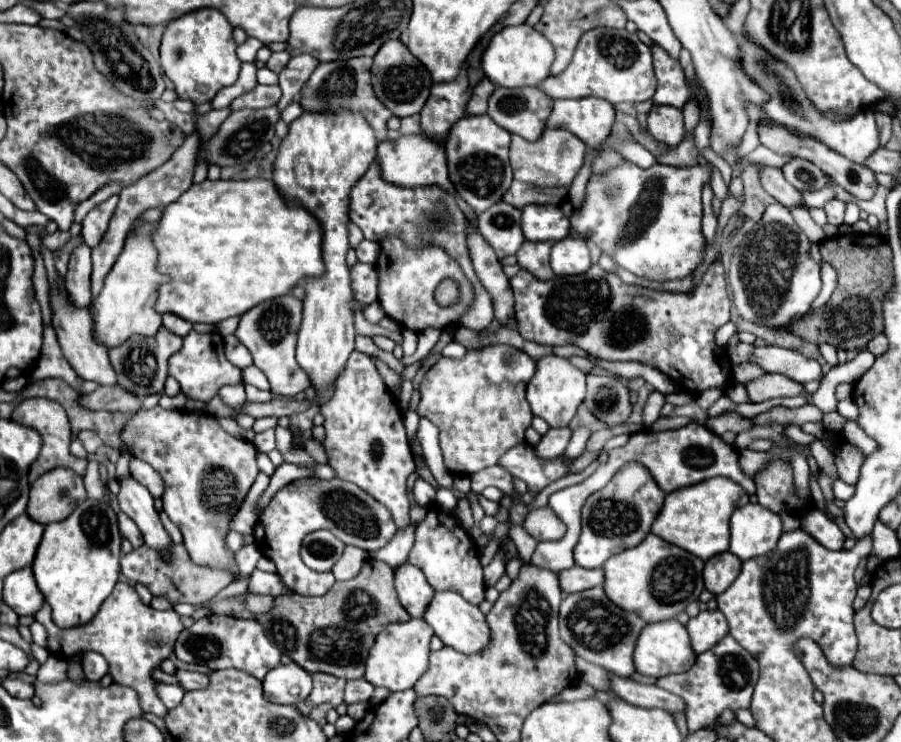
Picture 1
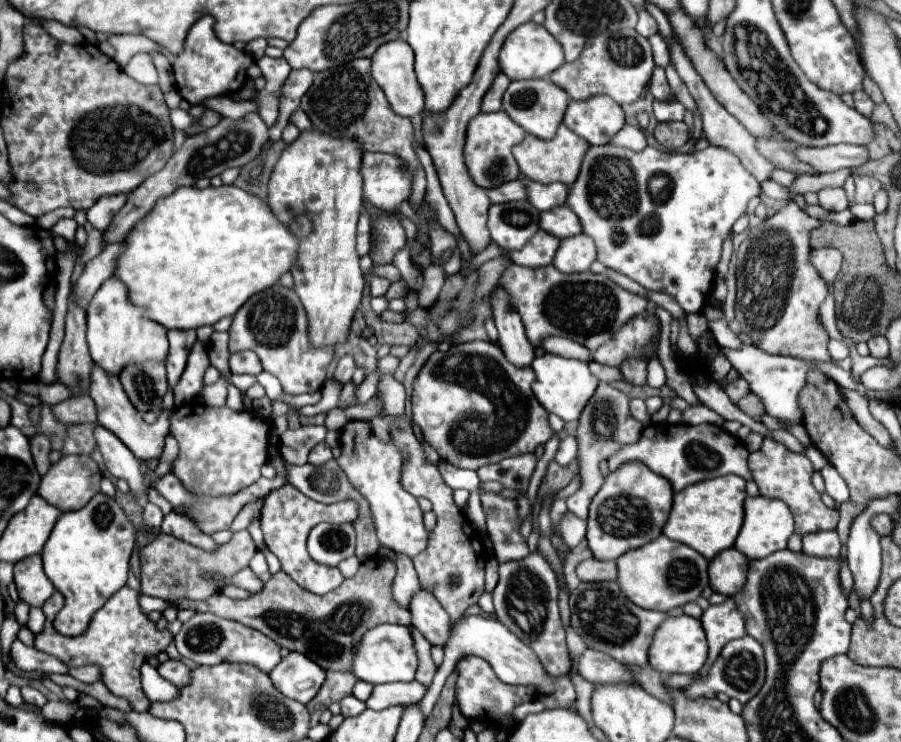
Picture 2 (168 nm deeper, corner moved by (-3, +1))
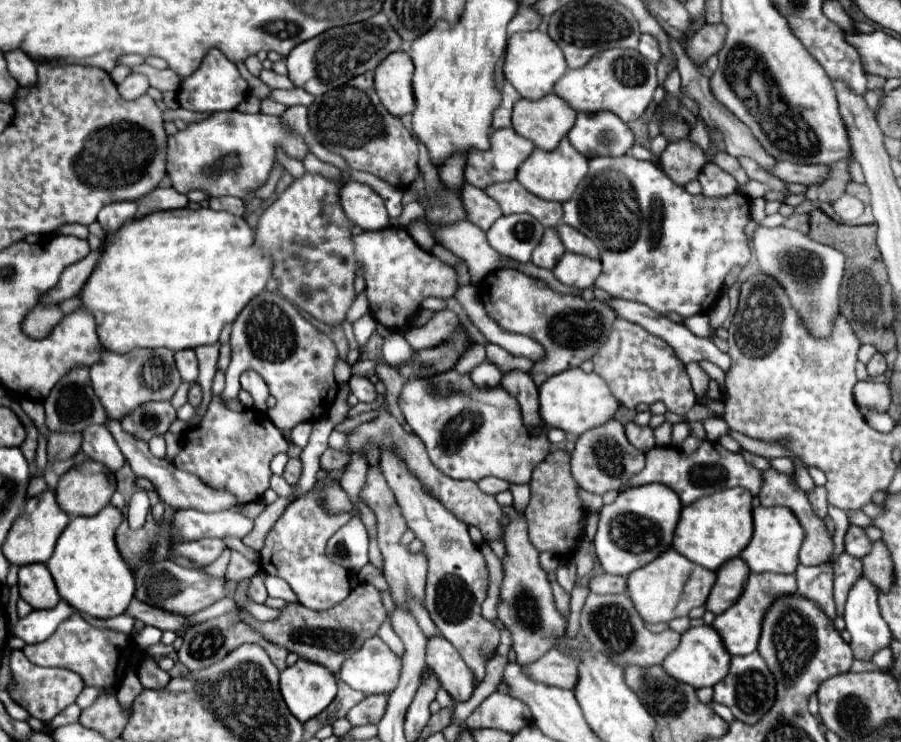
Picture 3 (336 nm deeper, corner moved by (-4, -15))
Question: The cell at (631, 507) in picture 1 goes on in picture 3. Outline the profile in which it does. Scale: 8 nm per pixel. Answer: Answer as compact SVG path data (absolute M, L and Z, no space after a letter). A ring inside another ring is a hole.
M645 484L619 492L613 504L599 512L599 528L595 534L595 552L607 574L629 576L633 570L649 564L671 548L673 532L679 520L681 500L665 484Z

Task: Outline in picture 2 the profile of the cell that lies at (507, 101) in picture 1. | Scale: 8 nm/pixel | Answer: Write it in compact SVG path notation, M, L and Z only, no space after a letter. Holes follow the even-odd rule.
M520 80L508 86L502 106L504 106L504 112L508 112L508 116L516 124L520 124L528 134L534 134L542 140L550 140L564 118L568 102L570 102L570 96L550 80Z

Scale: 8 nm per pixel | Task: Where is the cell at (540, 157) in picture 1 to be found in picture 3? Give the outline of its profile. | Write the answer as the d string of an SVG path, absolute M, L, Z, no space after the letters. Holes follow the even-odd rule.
M567 138L561 140L561 144L553 150L553 152L545 152L535 148L531 152L531 156L521 164L521 168L517 170L517 180L535 196L541 196L543 200L555 200L555 202L565 202L571 198L571 194L575 192L577 184L583 180L583 176L587 174L587 164L589 160L585 156L581 156Z

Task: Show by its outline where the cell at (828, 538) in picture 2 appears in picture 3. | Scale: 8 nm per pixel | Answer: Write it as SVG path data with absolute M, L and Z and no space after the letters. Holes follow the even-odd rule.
M831 562L819 566L799 566L797 568L797 586L799 594L819 602L821 610L833 620L835 600L833 600L833 566Z

